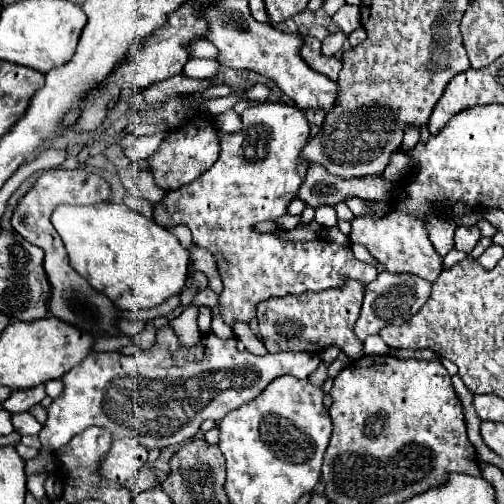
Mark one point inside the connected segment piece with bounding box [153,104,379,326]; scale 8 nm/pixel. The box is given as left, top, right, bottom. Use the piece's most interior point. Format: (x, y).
(257, 174)

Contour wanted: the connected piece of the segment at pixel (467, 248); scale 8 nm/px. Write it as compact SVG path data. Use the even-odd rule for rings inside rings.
M459 226L455 232L455 250L471 254L471 250L475 248L479 238L481 238L481 234L475 226Z

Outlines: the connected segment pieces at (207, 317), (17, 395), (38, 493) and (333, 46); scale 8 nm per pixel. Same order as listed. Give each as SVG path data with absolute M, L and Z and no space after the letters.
M201 306L197 318L197 324L202 333L206 333L210 330L212 319L212 309L207 306Z
M35 386L35 388L27 388L27 390L15 390L11 394L9 400L5 400L5 410L15 414L15 412L27 412L31 406L41 404L41 400L45 398L45 386Z
M37 474L27 478L27 490L29 490L37 500L45 498L45 490L43 490L43 482L45 482L45 478L47 478L47 476L37 476Z
M337 32L337 34L331 34L323 40L323 56L335 56L341 48L343 48L343 42L345 42L345 34L343 32Z

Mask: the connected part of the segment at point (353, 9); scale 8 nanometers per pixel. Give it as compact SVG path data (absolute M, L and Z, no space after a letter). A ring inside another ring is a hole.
M345 4L345 6L333 16L333 22L335 22L345 34L351 34L355 28L361 26L359 6L349 6L349 4Z

